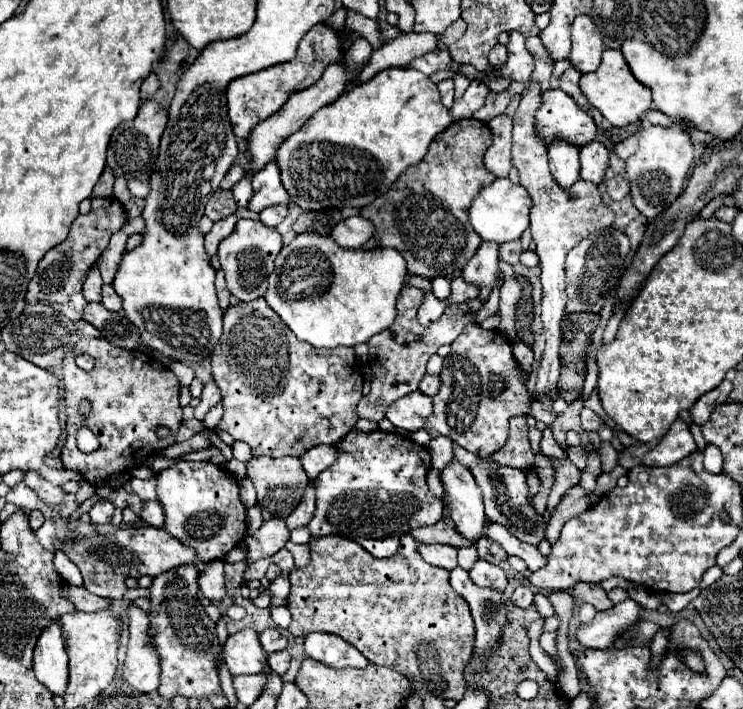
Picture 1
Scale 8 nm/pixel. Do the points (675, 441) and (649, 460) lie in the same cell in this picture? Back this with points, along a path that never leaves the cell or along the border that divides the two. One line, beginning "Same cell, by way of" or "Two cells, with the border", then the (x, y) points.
Same cell, by way of (665, 453)

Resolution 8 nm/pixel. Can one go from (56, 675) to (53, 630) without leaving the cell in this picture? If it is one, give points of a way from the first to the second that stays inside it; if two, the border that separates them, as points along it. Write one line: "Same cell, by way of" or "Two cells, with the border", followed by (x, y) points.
Same cell, by way of (55, 653)

